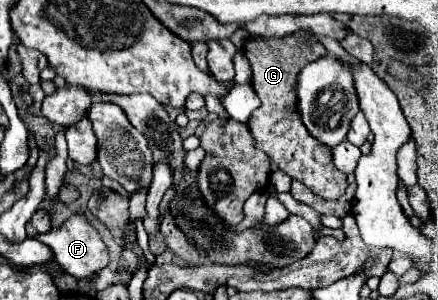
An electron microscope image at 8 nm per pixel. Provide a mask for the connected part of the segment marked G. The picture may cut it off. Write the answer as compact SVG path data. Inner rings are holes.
M297 32L287 38L249 38L243 54L251 62L253 68L253 90L257 92L261 106L253 112L249 120L249 130L255 138L257 148L265 150L267 156L287 172L293 180L299 180L305 184L311 192L321 196L323 200L333 200L343 196L347 188L347 176L339 172L333 164L331 148L325 148L315 140L297 114L295 104L295 80L303 66L311 64L313 60L327 54L327 50L321 44L309 42L311 34Z

